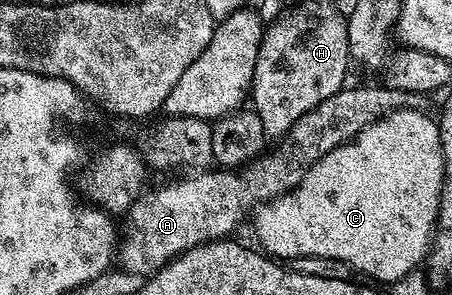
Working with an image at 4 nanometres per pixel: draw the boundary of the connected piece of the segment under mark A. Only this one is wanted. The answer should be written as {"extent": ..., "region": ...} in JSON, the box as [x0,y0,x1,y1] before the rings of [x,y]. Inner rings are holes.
{"extent":[119,83,426,278],"region":[[[386,83],[349,88],[341,88],[331,95],[331,99],[323,99],[319,107],[307,111],[307,115],[292,125],[284,140],[274,144],[277,146],[273,153],[262,152],[261,156],[236,171],[229,167],[217,167],[212,171],[186,176],[189,177],[186,181],[161,185],[153,194],[150,192],[144,199],[136,201],[129,208],[129,226],[123,229],[119,241],[120,268],[148,278],[158,269],[164,269],[167,262],[174,261],[179,254],[209,241],[228,238],[232,234],[229,232],[244,219],[248,209],[256,210],[266,201],[295,188],[310,167],[323,159],[323,155],[352,141],[359,131],[371,127],[371,123],[383,119],[396,109],[426,108],[426,94],[392,89]]]}

